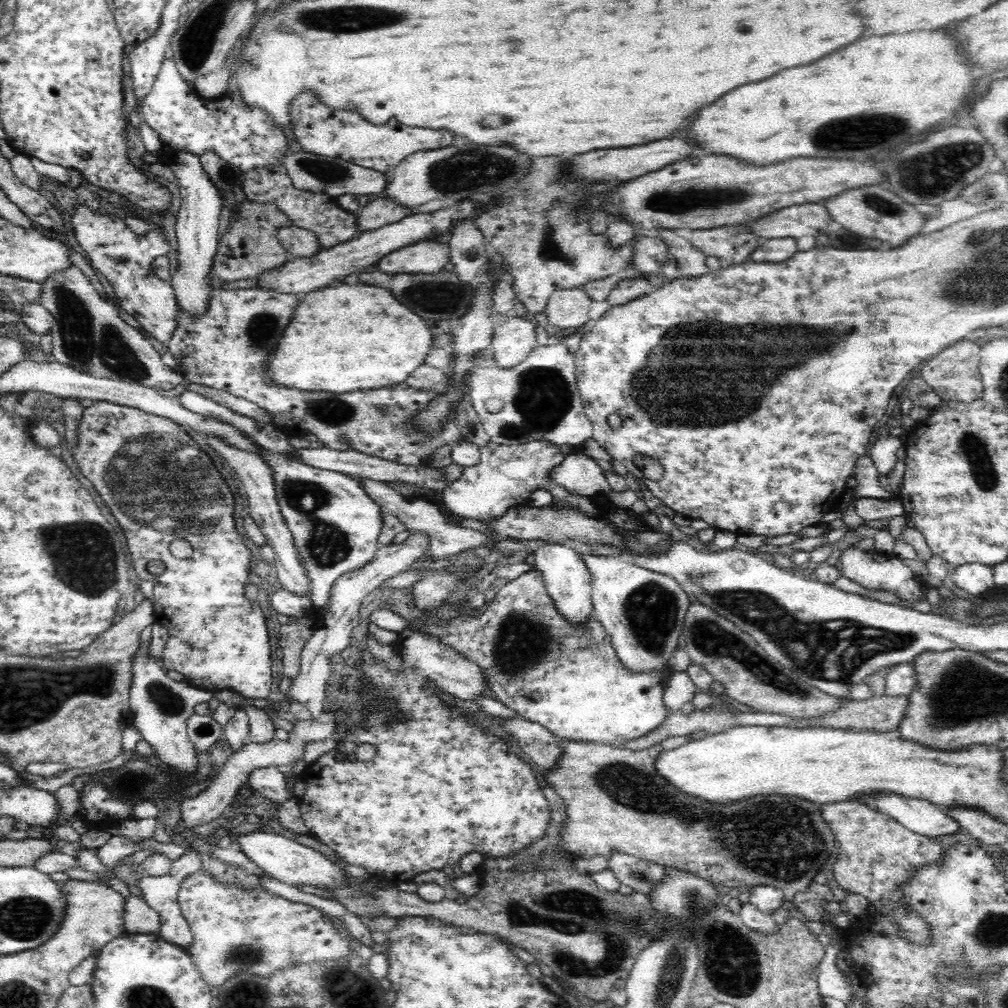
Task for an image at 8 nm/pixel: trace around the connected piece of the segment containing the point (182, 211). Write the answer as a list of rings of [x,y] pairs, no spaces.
[[[186,151],[174,152],[171,155],[171,168],[179,180],[181,206],[177,214],[175,233],[177,236],[177,269],[171,275],[179,308],[190,316],[200,316],[208,310],[208,300],[211,300],[212,264],[219,247],[220,211],[222,210],[222,197],[220,189],[216,187],[210,175],[204,171],[200,157]]]

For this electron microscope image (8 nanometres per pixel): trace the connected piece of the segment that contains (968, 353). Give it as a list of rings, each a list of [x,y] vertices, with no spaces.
[[[964,338],[944,348],[937,355],[925,360],[920,374],[925,383],[942,399],[957,402],[974,402],[983,398],[983,382],[979,371],[981,348],[975,340]]]

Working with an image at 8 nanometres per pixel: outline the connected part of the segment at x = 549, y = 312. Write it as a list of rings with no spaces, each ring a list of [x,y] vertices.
[[[583,287],[562,288],[554,291],[547,300],[545,314],[549,322],[559,326],[563,333],[577,331],[591,323],[595,302]]]

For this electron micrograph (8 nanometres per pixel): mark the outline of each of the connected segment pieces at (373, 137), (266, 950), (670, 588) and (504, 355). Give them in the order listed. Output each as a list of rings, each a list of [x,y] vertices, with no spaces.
[[[312,89],[302,91],[291,100],[289,114],[294,136],[302,150],[322,156],[338,157],[352,164],[388,174],[408,155],[452,145],[455,136],[444,128],[438,130],[406,126],[394,119],[377,126],[356,111],[338,110],[322,103]]]
[[[198,870],[184,878],[178,890],[177,901],[182,916],[186,918],[192,931],[192,944],[186,948],[195,968],[202,974],[211,988],[222,988],[236,972],[248,972],[253,976],[268,977],[280,969],[288,968],[292,961],[310,963],[337,959],[351,955],[351,940],[354,937],[343,926],[337,928],[333,916],[304,903],[288,901],[264,888],[244,889],[237,884],[226,884],[214,880],[207,870]]]
[[[584,554],[581,558],[591,574],[593,604],[591,618],[598,621],[605,632],[610,635],[617,658],[632,672],[646,672],[670,666],[670,657],[682,645],[680,638],[684,630],[685,616],[691,605],[680,583],[671,576],[636,566],[620,558],[595,556],[594,554]]]
[[[516,315],[495,326],[489,346],[495,366],[512,368],[520,364],[530,351],[538,346],[535,324],[536,320]]]

